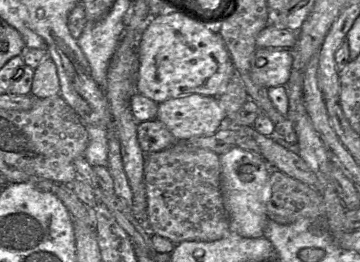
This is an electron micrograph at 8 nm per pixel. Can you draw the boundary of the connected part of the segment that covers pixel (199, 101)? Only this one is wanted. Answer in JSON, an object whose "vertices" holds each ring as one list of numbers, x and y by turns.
{"vertices":[[190,94,168,99,158,104,156,120,162,122,178,142,210,136,226,125,227,115,218,98,199,94]]}

